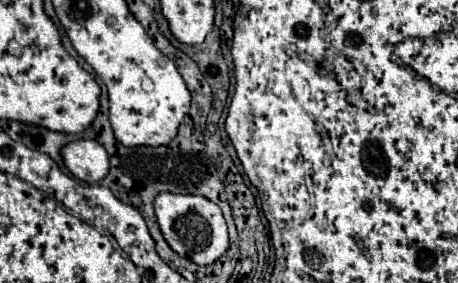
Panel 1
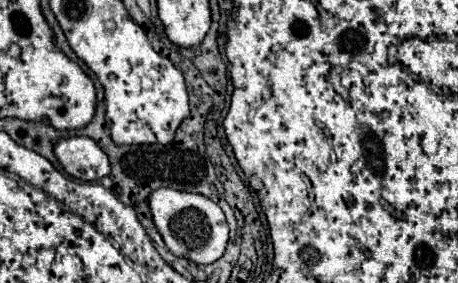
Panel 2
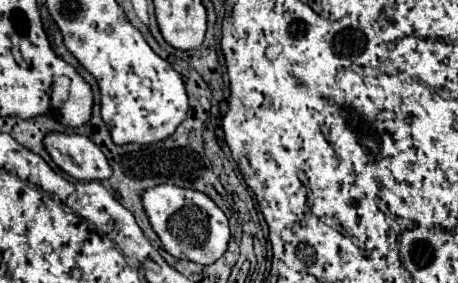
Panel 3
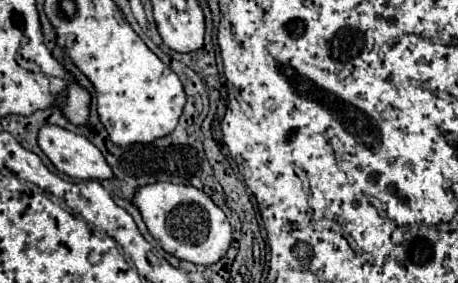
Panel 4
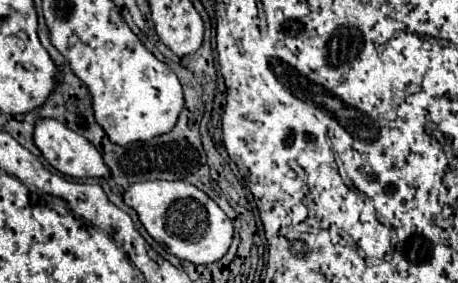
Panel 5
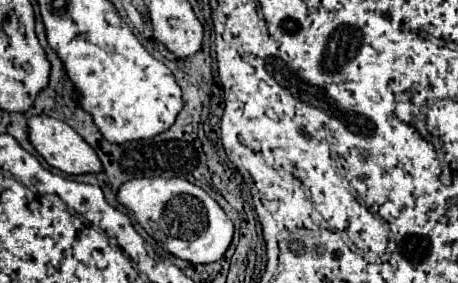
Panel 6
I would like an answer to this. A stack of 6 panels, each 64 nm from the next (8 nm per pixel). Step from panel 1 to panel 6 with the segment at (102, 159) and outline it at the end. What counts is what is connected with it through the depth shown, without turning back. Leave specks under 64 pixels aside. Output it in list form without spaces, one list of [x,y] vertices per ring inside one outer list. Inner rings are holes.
[[[32,116],[28,120],[28,128],[30,128],[30,142],[32,146],[38,150],[38,154],[52,166],[58,168],[66,174],[98,174],[102,172],[100,168],[100,158],[96,156],[96,150],[84,142],[84,138],[80,134],[76,134],[68,124],[64,124],[62,120],[50,118],[50,116]]]

